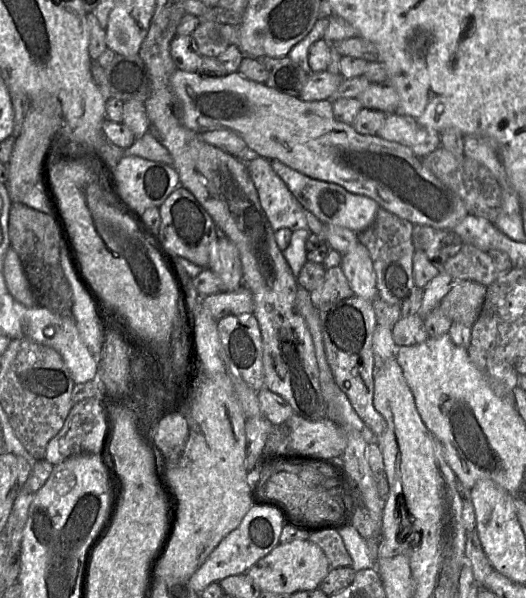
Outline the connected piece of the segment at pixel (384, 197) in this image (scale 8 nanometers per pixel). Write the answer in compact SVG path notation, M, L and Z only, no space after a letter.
M176 69L169 79L169 85L178 104L181 123L194 132L232 130L260 157L278 160L311 178L335 183L351 193L367 196L383 209L413 225L452 230L469 214L459 196L425 166L423 158L398 142L388 141L377 135L360 134L351 124L336 120L333 102L330 100L303 101L266 84L249 80L238 71L221 77L209 77L199 72Z

